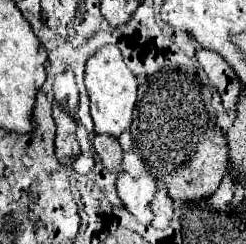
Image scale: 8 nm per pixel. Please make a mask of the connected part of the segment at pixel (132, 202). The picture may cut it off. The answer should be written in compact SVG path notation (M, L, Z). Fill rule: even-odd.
M121 173L117 179L117 193L125 209L133 213L139 223L151 225L153 211L149 211L149 203L153 201L153 195L157 193L155 179L151 179L149 175L133 179L129 173Z

